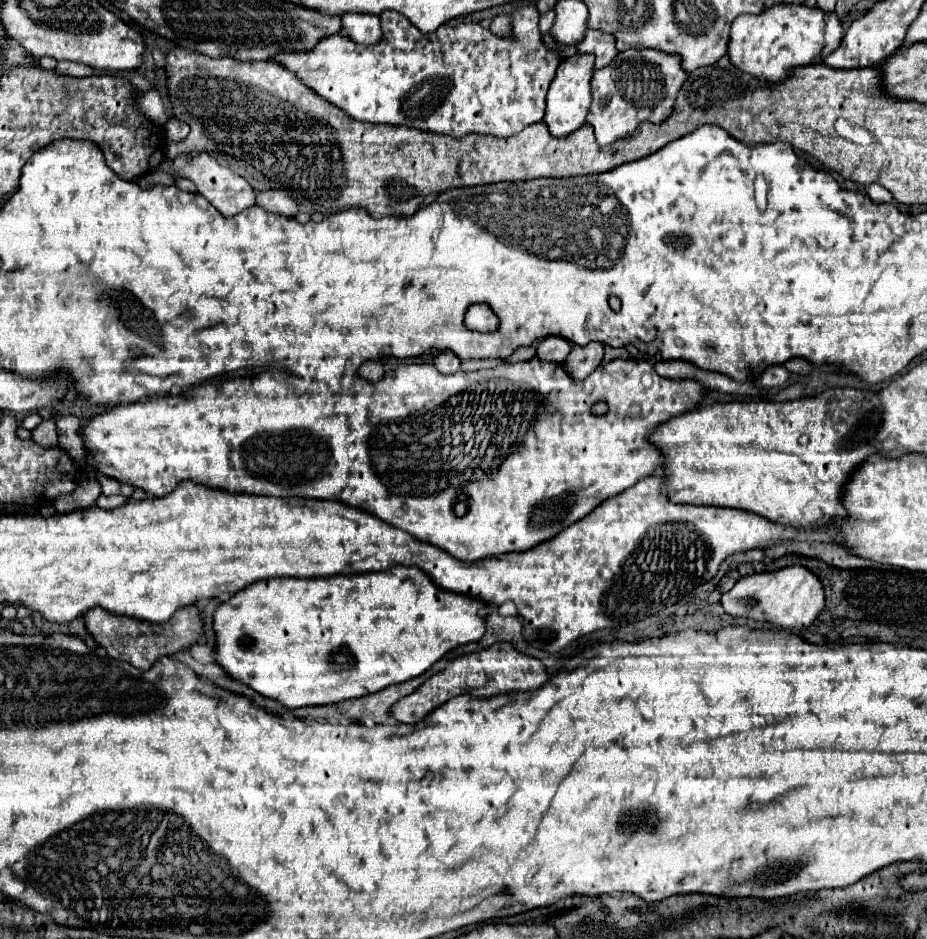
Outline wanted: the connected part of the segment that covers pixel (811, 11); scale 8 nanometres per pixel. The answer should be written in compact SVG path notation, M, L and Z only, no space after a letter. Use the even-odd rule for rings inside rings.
M777 4L777 6L763 10L757 16L739 16L735 20L733 28L731 28L731 40L729 40L727 54L733 60L733 64L737 68L741 68L743 72L757 76L759 80L777 84L777 82L783 82L785 78L789 78L797 66L821 64L825 60L825 56L829 56L839 46L841 38L843 38L843 28L841 28L841 22L835 16L835 12L825 14L819 8L809 8L803 4Z

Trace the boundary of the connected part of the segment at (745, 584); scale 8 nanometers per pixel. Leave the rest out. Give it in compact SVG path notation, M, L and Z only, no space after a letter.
M787 566L777 572L761 572L741 576L735 586L721 594L721 606L731 616L743 616L757 622L771 622L783 630L801 632L809 628L823 610L823 584L805 566Z

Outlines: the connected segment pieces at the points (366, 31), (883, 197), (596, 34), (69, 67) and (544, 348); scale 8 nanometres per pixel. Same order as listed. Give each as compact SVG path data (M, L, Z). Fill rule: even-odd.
M361 14L345 16L343 32L359 44L377 44L383 36L379 16L361 16Z
M869 184L869 186L865 188L865 194L867 194L875 204L893 202L893 196L887 192L887 188L881 188L881 184Z
M587 30L583 40L577 42L577 52L579 54L585 54L585 52L593 54L595 56L595 68L607 66L617 56L613 36L601 32L601 30Z
M59 62L57 64L57 72L65 74L65 76L73 76L73 78L85 78L85 76L93 76L95 70L75 64L75 62Z
M549 336L537 344L537 358L543 362L563 362L571 352L571 344L559 336Z

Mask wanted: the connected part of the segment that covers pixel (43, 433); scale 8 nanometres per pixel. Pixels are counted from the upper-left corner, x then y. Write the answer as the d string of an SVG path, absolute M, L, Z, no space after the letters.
M43 420L33 432L31 440L43 448L53 448L57 446L57 436L55 436L55 422L53 420Z

